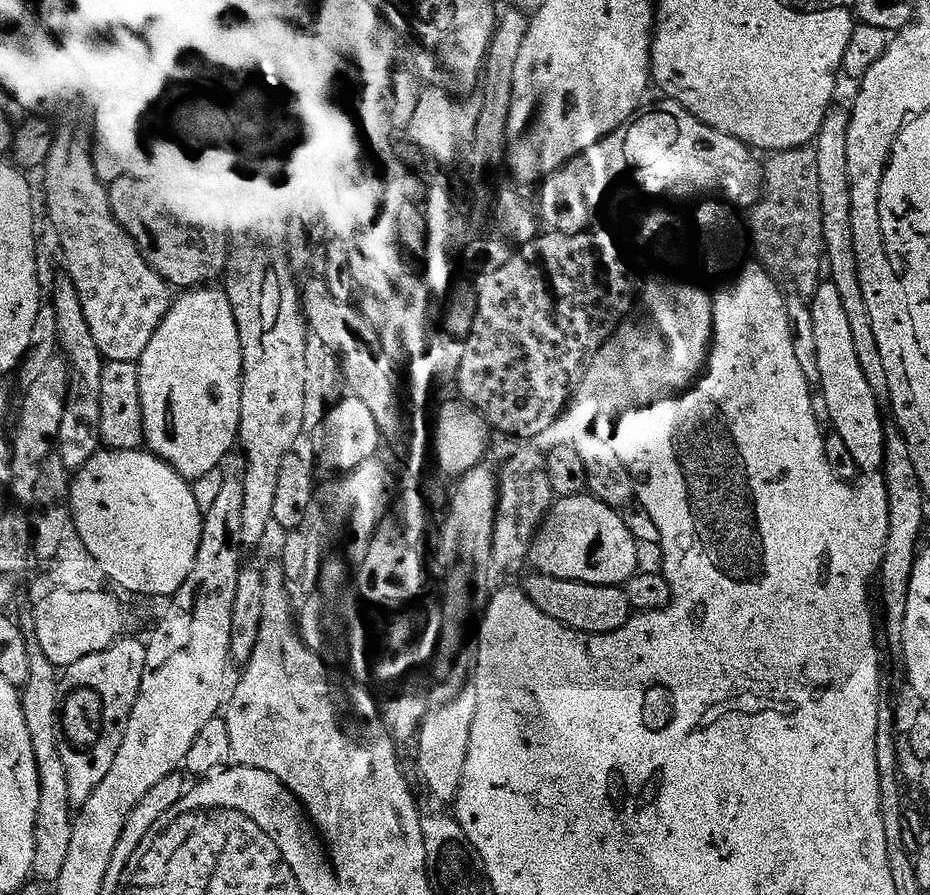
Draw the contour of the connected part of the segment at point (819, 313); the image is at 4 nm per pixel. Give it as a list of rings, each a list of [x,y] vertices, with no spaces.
[[[830,282],[821,283],[820,288],[810,297],[810,307],[814,318],[814,339],[818,345],[818,370],[822,370],[822,378],[818,385],[819,392],[824,395],[823,411],[832,419],[835,435],[846,442],[854,462],[861,473],[876,474],[883,469],[886,454],[886,425],[880,413],[881,401],[877,400],[874,390],[870,390],[870,382],[866,382],[866,374],[862,374],[862,366],[858,363],[858,353],[854,350],[854,334],[850,331],[850,317],[846,314],[846,306],[842,306],[842,298],[838,295],[838,286]]]

